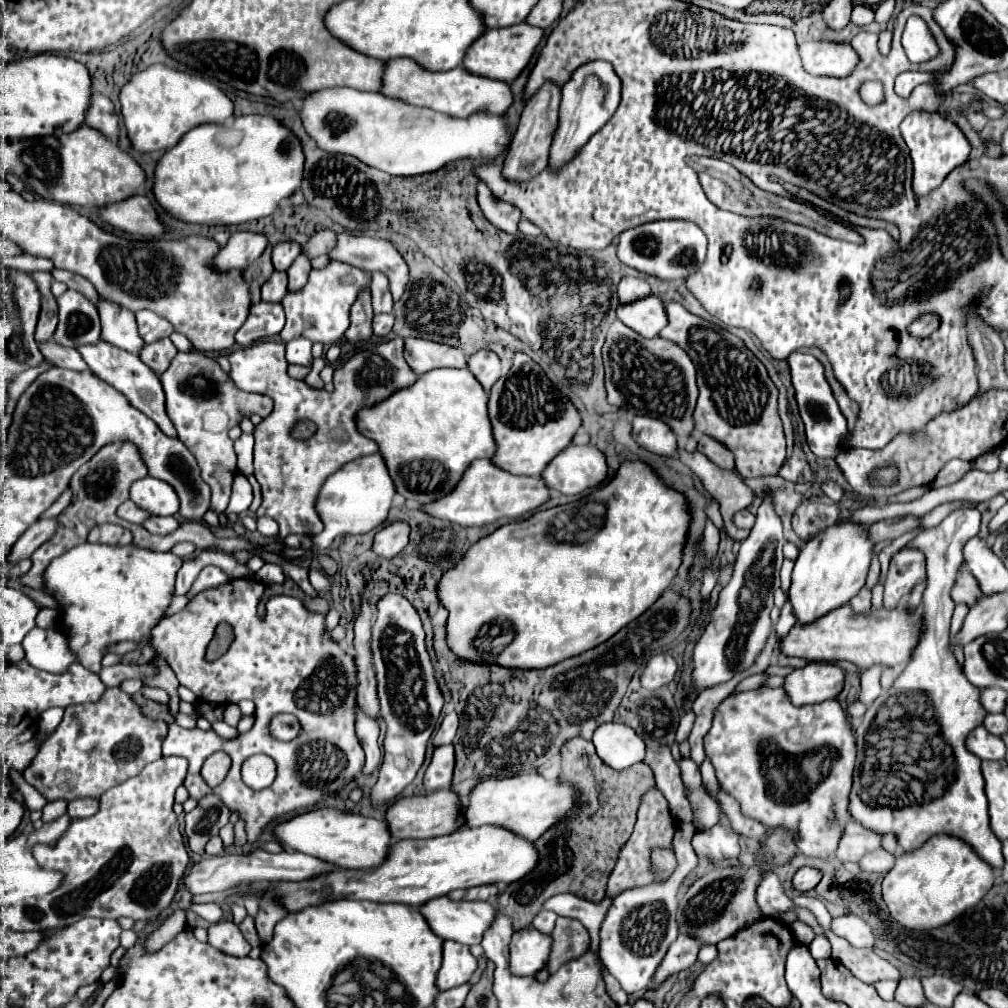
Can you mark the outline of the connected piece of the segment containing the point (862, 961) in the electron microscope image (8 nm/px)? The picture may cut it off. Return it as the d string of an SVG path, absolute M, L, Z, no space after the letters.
M822 915L822 921L820 921L820 923L822 923L822 927L824 927L826 933L828 933L828 941L832 943L832 951L834 951L834 959L836 959L836 961L840 961L844 967L848 967L848 969L850 969L858 979L862 979L864 983L874 983L874 981L878 981L878 979L894 979L894 981L900 981L900 971L898 971L894 965L890 965L886 959L878 957L872 947L856 949L856 947L848 945L848 941L844 941L844 939L832 935L832 933L828 931L828 923L830 923L830 921L832 921L830 915Z

